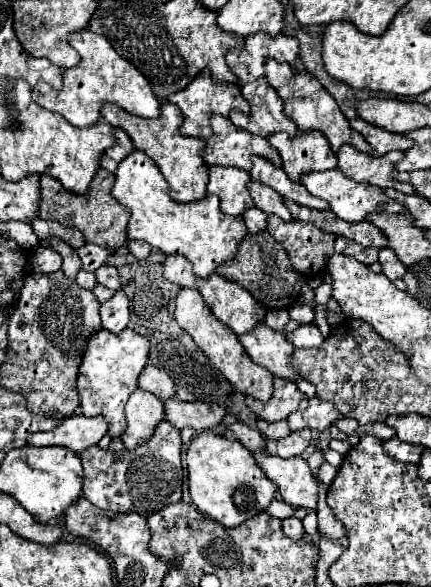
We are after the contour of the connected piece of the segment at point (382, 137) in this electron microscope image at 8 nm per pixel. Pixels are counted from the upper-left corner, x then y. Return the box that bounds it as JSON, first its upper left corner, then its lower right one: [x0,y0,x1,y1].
[350,118,414,156]

